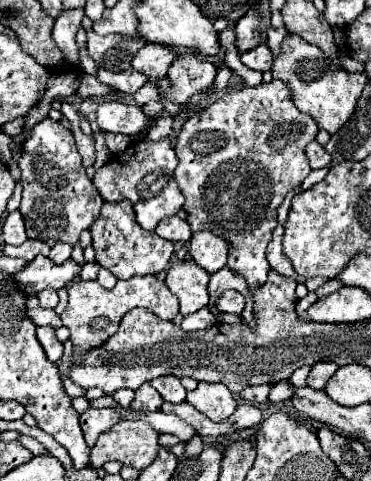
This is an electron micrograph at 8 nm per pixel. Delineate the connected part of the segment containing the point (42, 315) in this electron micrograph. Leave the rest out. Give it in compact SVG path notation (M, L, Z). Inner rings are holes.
M35 295L27 297L27 309L25 315L29 321L33 321L35 325L51 325L51 327L61 327L61 317L53 311L53 309L43 309L37 301Z

